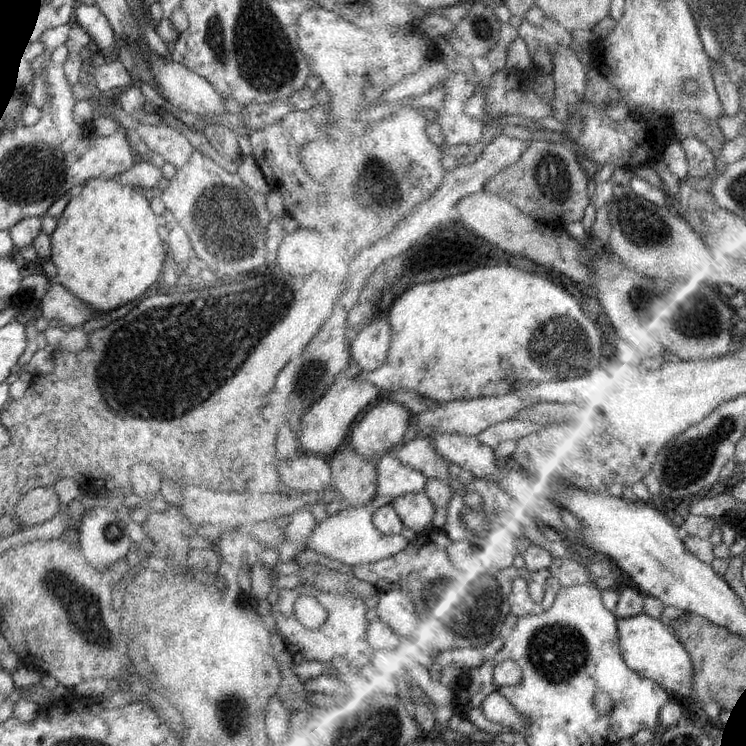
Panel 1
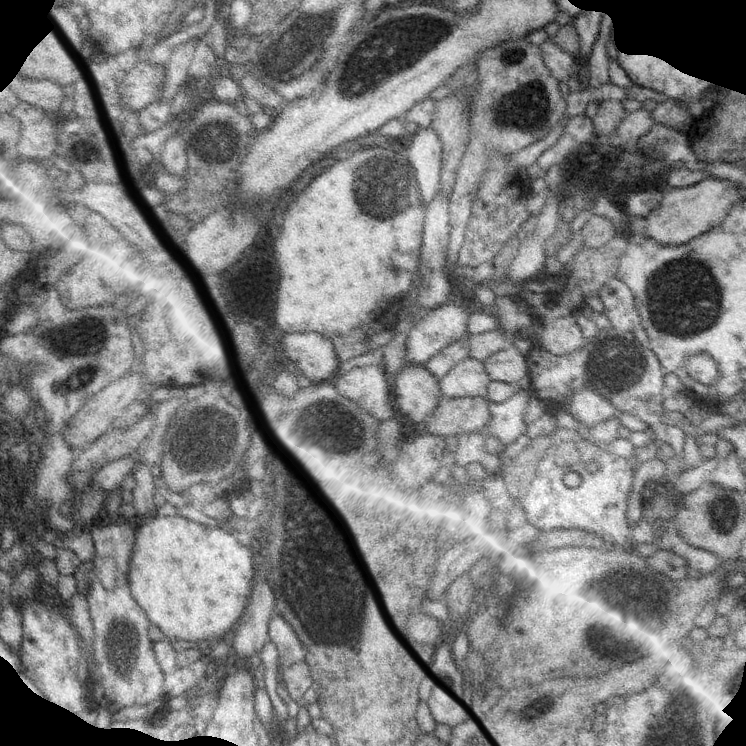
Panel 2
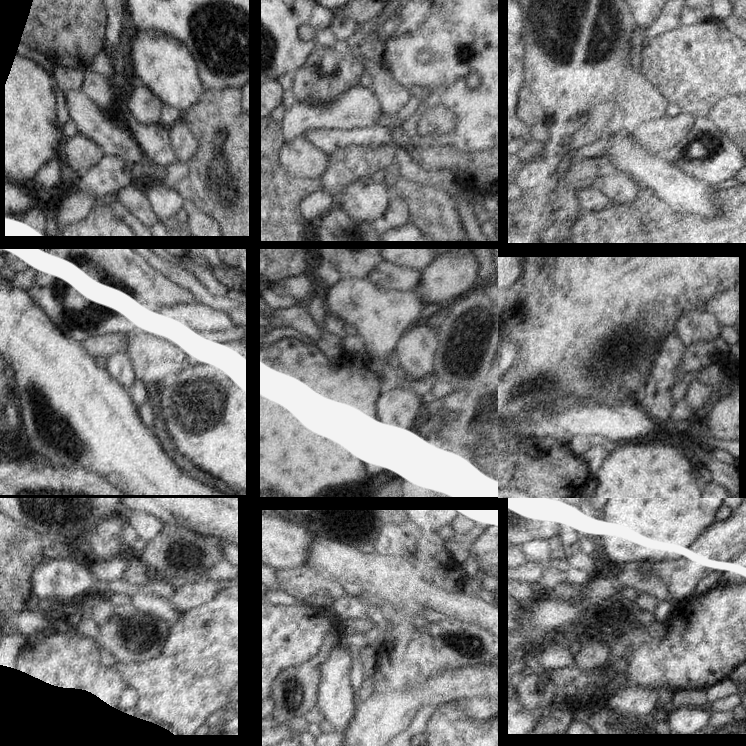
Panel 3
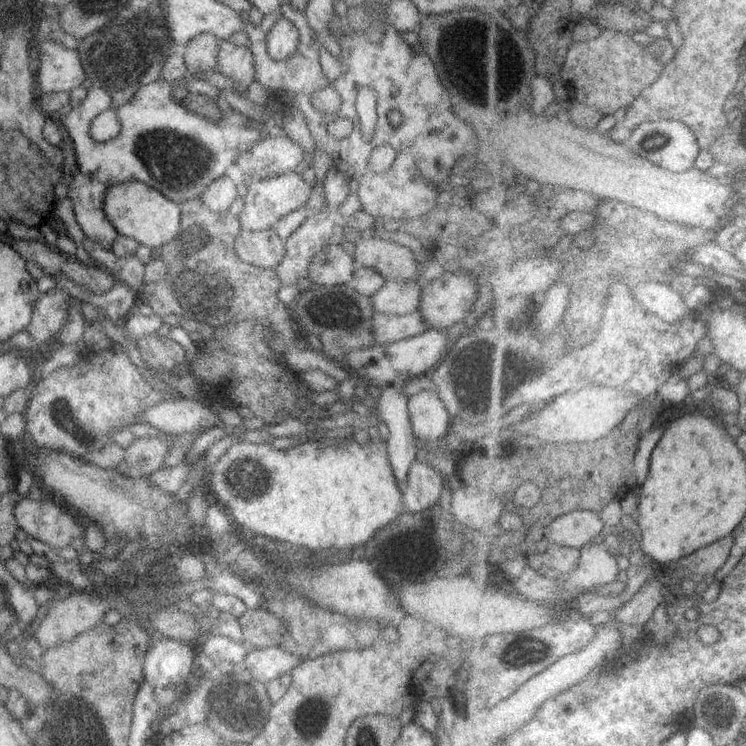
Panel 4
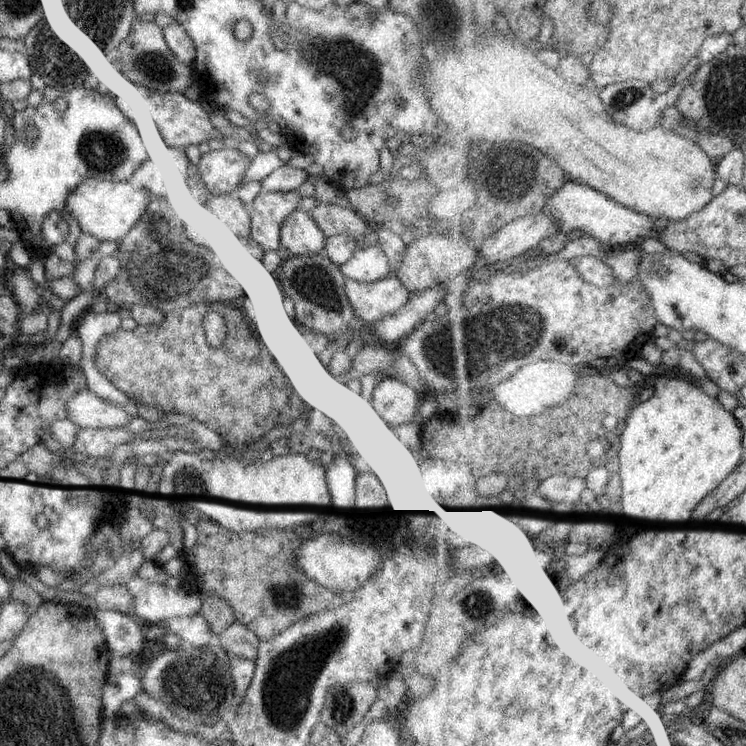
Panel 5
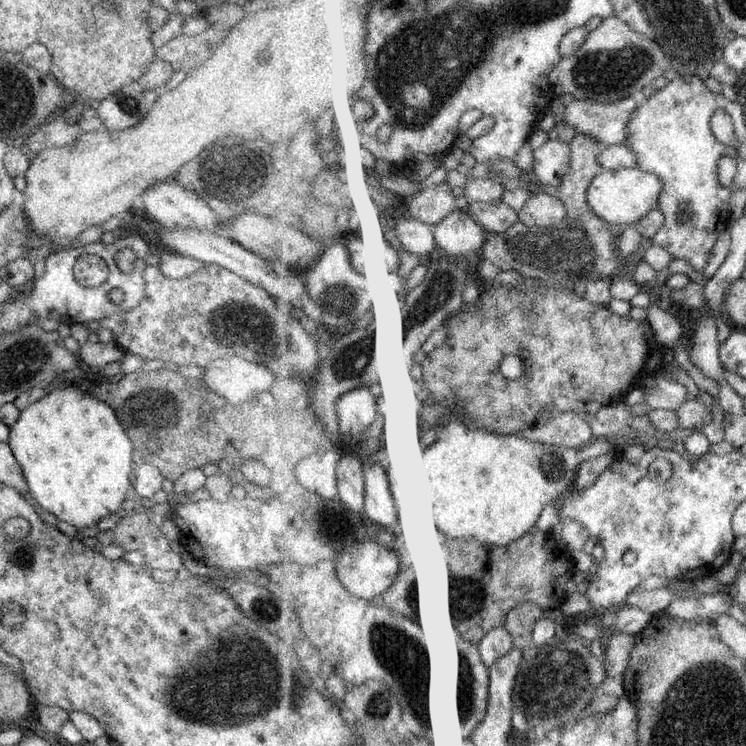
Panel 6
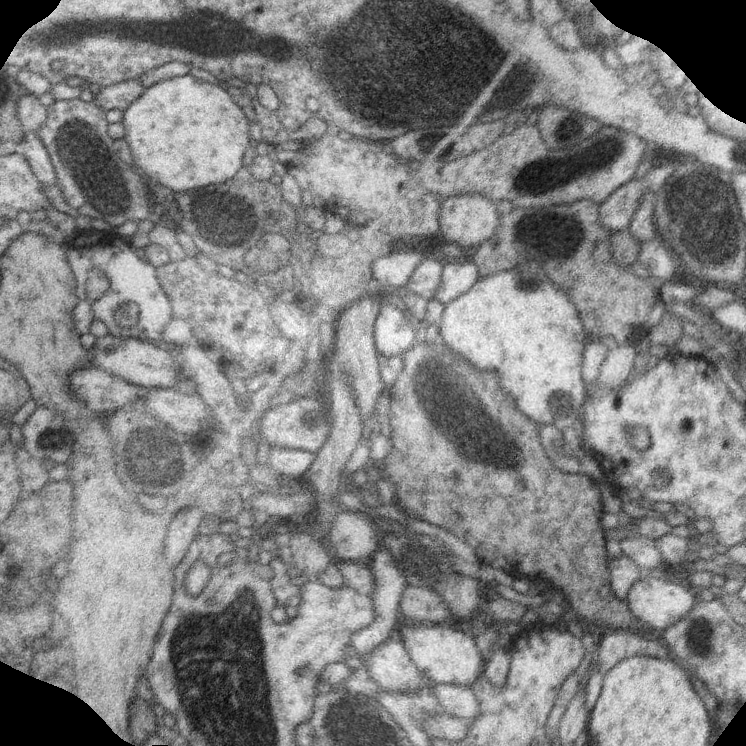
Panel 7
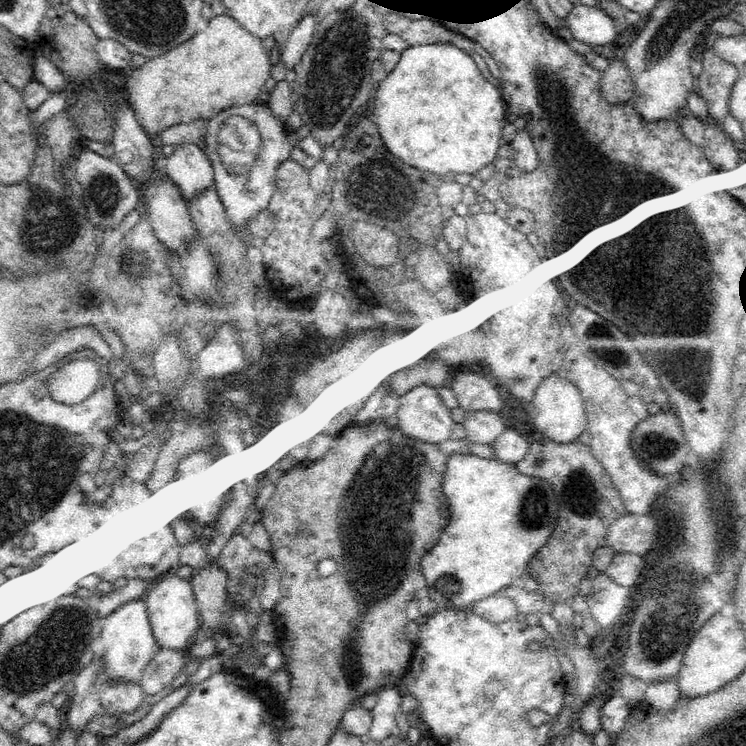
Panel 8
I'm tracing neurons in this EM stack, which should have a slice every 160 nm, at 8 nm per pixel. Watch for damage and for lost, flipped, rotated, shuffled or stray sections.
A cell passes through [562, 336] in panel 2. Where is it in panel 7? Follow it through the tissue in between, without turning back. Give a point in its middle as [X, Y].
[422, 603]

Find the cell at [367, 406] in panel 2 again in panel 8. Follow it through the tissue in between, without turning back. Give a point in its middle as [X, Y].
[423, 416]

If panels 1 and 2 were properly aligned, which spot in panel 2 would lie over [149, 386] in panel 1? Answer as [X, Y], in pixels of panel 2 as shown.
[338, 584]

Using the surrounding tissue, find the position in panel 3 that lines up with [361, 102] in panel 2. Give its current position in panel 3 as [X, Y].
[118, 441]

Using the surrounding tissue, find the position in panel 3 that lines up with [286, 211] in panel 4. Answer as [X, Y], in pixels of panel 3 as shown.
[333, 123]

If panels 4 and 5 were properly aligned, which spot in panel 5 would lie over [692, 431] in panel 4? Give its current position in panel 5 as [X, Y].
[673, 393]

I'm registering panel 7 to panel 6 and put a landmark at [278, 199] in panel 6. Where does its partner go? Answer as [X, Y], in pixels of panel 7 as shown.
[206, 461]

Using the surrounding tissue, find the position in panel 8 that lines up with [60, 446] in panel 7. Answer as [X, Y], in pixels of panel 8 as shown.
[91, 189]

